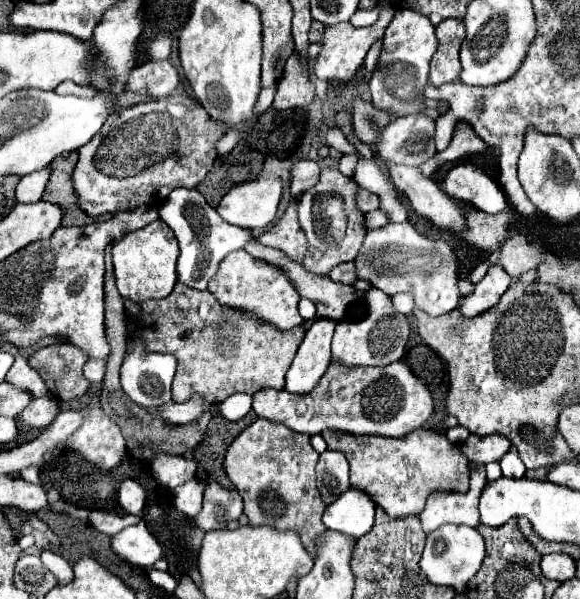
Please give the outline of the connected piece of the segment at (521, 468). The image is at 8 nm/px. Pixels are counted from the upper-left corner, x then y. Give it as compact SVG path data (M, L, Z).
M511 447L511 449L507 451L507 455L503 455L503 459L501 459L499 463L501 463L501 469L503 469L503 477L521 479L523 473L525 473L525 465L523 465L523 461L519 459L515 447Z

